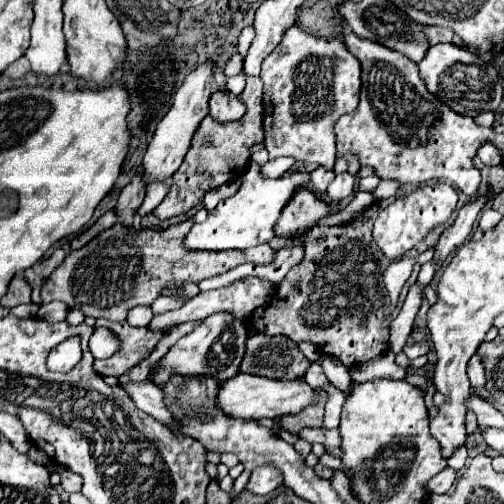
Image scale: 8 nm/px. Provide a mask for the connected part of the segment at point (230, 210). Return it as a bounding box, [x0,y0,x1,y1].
[184,163,310,249]

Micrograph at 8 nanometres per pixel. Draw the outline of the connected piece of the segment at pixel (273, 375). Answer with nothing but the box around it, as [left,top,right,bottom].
[240,333,310,379]

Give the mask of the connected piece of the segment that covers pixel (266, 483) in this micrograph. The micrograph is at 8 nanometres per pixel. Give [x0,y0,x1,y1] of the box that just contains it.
[248,467,282,495]

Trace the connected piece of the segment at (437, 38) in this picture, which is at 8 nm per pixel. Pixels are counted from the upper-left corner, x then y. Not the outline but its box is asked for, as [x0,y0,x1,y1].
[424,25,462,45]

